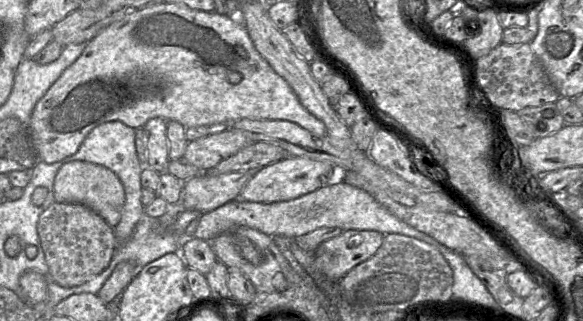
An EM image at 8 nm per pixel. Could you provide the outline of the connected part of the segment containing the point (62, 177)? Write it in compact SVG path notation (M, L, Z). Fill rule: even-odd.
M85 161L65 163L57 172L54 181L56 202L86 205L98 213L113 229L121 219L125 203L125 190L118 176L110 169Z

